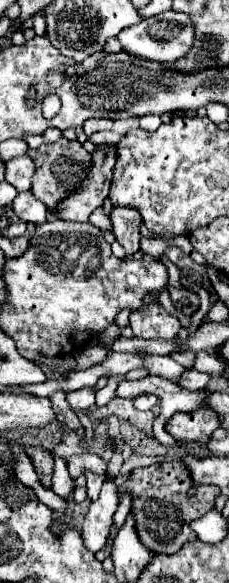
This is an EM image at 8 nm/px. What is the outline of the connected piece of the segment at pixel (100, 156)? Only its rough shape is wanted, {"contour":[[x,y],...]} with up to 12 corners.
{"contour":[[115,146],[95,148],[89,178],[57,206],[57,218],[87,222],[103,208]]}

